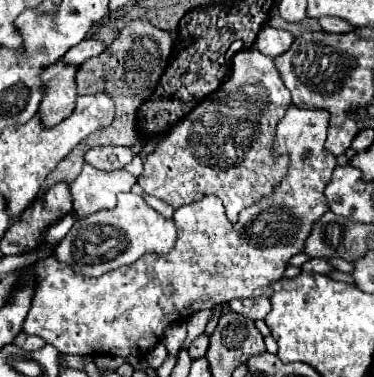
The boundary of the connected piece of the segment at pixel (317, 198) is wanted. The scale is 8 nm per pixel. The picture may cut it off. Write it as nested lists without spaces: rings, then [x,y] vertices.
[[[289,107],[281,123],[277,125],[273,155],[289,155],[289,171],[277,183],[271,197],[263,197],[257,205],[241,211],[237,223],[229,223],[219,199],[215,195],[205,195],[197,203],[183,205],[175,211],[173,219],[177,225],[177,241],[173,249],[165,255],[149,253],[137,259],[131,265],[125,265],[115,271],[107,271],[101,277],[83,277],[77,275],[69,265],[57,261],[55,255],[37,261],[29,275],[35,281],[29,313],[23,321],[23,331],[27,335],[37,335],[45,343],[59,349],[63,355],[117,355],[127,359],[129,355],[143,357],[151,347],[155,347],[167,325],[187,319],[199,309],[211,309],[231,299],[245,297],[271,297],[273,283],[279,281],[289,265],[289,259],[305,249],[305,241],[311,233],[311,227],[329,211],[327,199],[323,195],[325,185],[331,179],[331,173],[337,165],[335,159],[325,151],[325,139],[329,129],[329,113],[325,109],[299,109]]]

